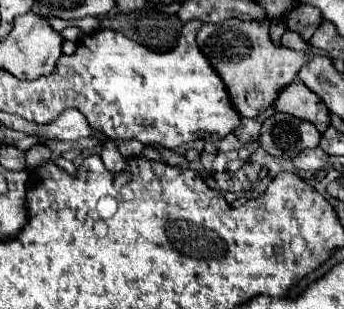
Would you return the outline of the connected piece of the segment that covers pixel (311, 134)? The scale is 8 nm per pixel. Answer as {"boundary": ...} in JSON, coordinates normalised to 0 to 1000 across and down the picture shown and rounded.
{"boundary":[[[794,369],[765,395],[747,460],[794,505],[858,511],[875,485],[927,472],[933,427],[892,388]]]}

